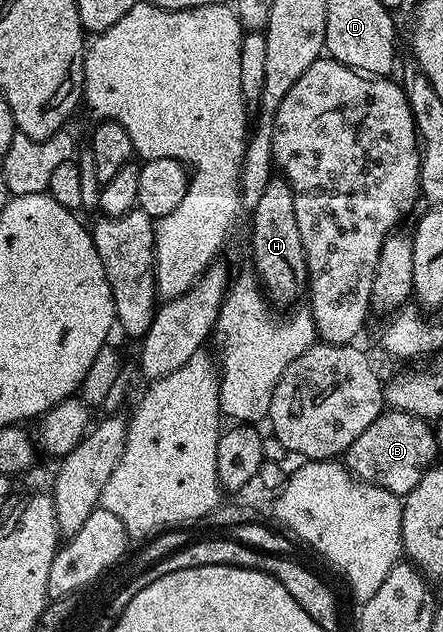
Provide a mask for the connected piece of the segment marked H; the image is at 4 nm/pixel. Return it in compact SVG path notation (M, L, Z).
M273 175L258 198L258 206L250 209L252 216L252 260L264 295L273 305L292 304L305 295L308 286L308 263L302 234L298 234L298 214L294 214L294 194L283 176Z

